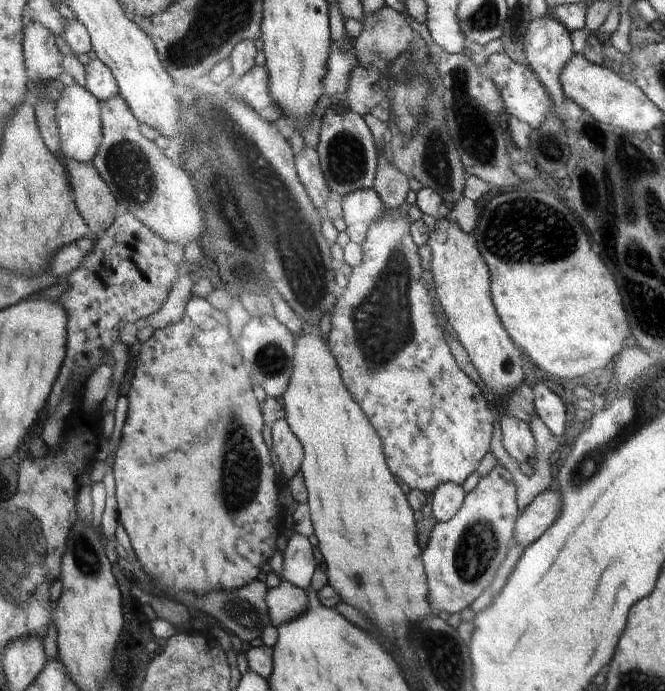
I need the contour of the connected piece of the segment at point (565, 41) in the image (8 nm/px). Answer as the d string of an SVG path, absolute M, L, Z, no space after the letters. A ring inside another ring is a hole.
M546 16L542 19L534 19L528 28L527 35L523 41L524 57L527 66L538 76L544 86L548 88L554 102L554 108L558 113L564 109L564 92L561 86L561 75L568 64L573 60L572 38L565 26Z

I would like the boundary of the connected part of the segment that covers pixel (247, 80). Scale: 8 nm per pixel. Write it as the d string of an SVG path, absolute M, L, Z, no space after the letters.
M255 65L246 75L238 78L228 88L228 96L247 105L263 120L275 123L281 116L269 95L269 74L264 66Z

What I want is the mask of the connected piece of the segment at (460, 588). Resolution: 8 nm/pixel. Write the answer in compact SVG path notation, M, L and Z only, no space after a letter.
M500 465L487 475L480 478L480 482L472 492L465 494L463 504L458 513L448 522L438 522L430 534L428 546L424 550L424 568L428 568L428 600L432 602L432 608L436 608L436 614L447 617L460 613L488 589L495 578L498 568L506 559L507 551L512 544L515 521L521 512L517 506L515 475Z

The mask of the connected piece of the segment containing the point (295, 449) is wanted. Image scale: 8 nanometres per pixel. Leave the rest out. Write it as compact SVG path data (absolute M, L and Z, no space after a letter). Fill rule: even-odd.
M284 419L270 423L272 428L273 451L278 458L285 478L291 480L301 471L302 446L298 438L290 431Z

